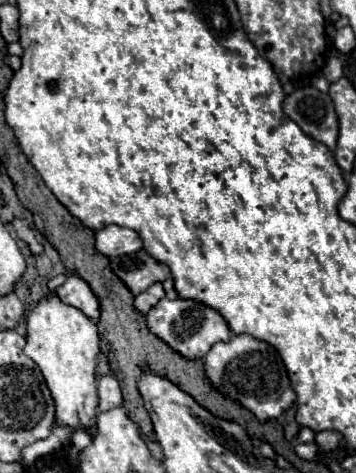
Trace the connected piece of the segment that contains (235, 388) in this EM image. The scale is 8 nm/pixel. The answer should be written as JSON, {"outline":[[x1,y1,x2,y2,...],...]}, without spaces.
{"outline":[[235,334,229,342,215,344,205,356,205,372,221,394,249,408,261,422,279,418,297,400,289,372,277,350,251,334]]}

